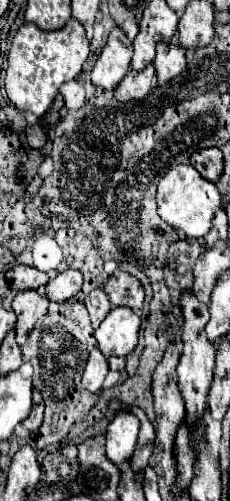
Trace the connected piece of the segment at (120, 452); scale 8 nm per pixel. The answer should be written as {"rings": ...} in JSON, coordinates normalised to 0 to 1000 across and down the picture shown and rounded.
{"rings":[[[522,822],[487,834],[461,862],[461,910],[478,922],[496,922],[513,934],[548,922],[565,922],[591,886],[600,886],[600,858],[609,842],[583,826]]]}

